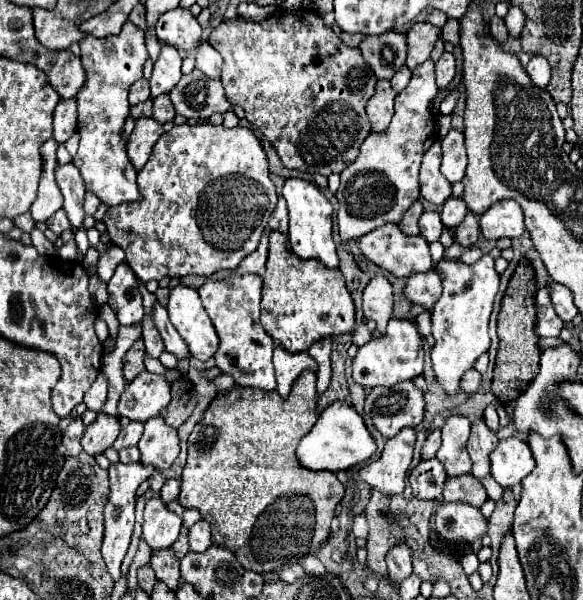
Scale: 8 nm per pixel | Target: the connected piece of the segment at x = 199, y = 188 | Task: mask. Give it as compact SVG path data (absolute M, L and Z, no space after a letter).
M182 124L182 126L174 126L170 132L164 132L160 136L160 140L156 142L156 146L154 146L154 150L150 154L150 160L138 172L138 184L140 184L142 200L126 202L126 204L118 204L114 208L108 208L108 212L106 212L102 222L106 224L106 232L108 232L110 240L112 240L112 244L120 246L126 252L126 262L130 264L130 268L134 270L134 274L142 282L162 280L164 276L168 276L168 278L180 278L180 276L186 276L186 274L212 276L218 270L234 270L244 256L248 256L252 250L256 250L256 246L260 242L260 236L262 236L262 230L266 228L266 222L268 222L268 218L270 218L270 214L272 214L272 210L276 208L276 202L278 202L274 184L272 184L272 180L268 176L266 152L264 152L260 140L256 138L256 134L250 128L244 128L244 126L236 126L236 128L224 128L224 126L214 126L214 124L194 124L194 126Z

